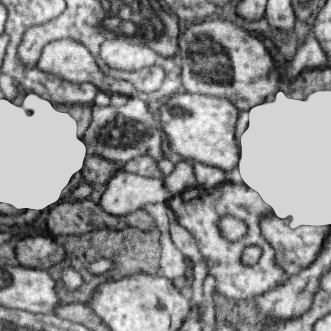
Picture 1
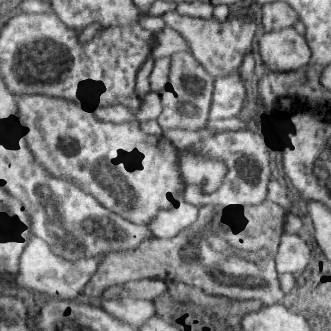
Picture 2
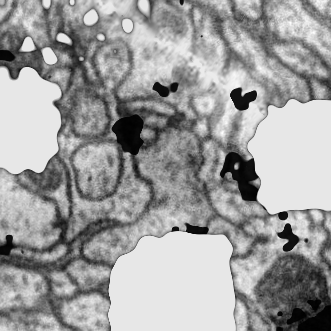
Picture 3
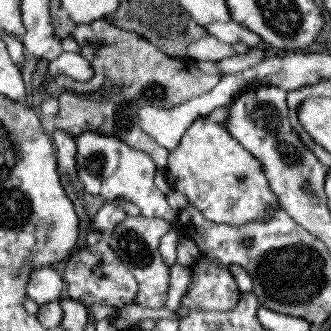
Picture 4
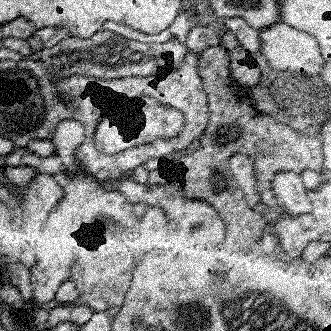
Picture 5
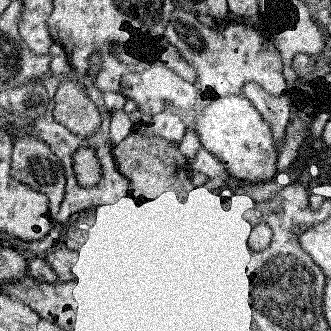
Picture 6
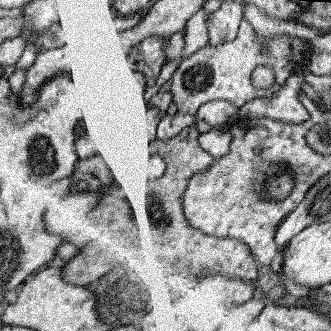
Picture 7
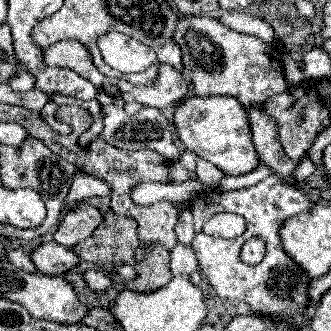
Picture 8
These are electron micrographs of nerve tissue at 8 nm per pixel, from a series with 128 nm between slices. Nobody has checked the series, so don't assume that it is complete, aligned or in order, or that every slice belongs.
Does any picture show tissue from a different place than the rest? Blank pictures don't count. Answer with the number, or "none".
none

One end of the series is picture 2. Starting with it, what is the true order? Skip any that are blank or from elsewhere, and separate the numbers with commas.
2, 4, 5, 7, 3, 6, 8, 1

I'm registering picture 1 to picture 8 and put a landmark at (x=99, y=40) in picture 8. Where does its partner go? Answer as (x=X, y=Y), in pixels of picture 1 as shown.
(x=99, y=40)

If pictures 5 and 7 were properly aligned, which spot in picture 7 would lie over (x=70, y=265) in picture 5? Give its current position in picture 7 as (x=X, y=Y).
(x=186, y=31)

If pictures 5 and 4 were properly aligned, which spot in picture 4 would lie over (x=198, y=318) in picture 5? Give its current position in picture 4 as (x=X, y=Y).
(x=10, y=201)

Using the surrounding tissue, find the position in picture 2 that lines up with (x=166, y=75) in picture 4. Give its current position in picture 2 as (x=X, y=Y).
(x=172, y=256)

